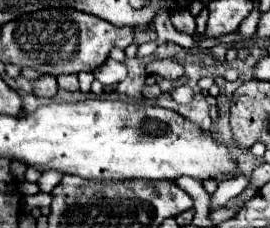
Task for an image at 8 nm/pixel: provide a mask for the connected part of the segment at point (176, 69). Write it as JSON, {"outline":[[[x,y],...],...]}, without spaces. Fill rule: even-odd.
{"outline":[[[167,58],[167,60],[153,60],[149,66],[147,66],[147,74],[159,74],[161,78],[165,78],[165,80],[177,80],[177,78],[181,78],[183,74],[185,74],[185,70],[183,70],[183,66],[177,62],[177,60],[173,60],[173,58]]]}

